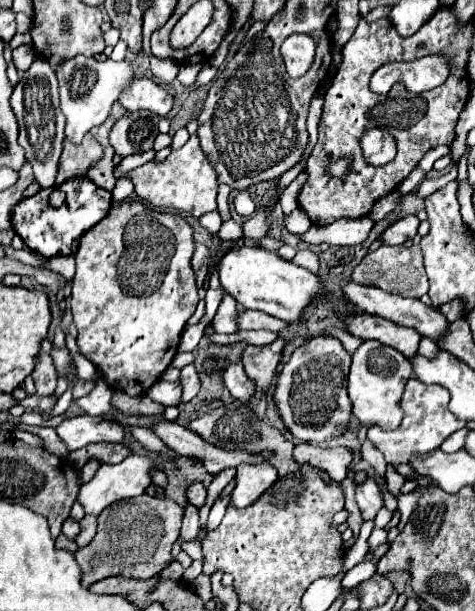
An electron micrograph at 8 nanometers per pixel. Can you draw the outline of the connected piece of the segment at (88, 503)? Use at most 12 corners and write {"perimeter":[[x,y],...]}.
{"perimeter":[[129,455],[81,485],[85,513],[143,495],[157,463]]}

